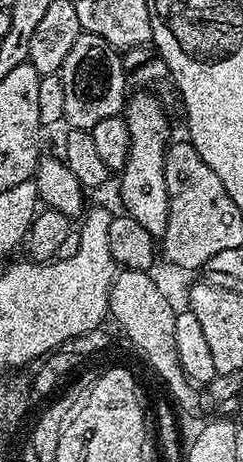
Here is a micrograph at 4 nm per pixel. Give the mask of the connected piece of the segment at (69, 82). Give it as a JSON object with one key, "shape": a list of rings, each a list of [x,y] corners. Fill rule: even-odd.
{"shape":[[[86,32],[77,36],[65,58],[61,77],[65,88],[64,119],[70,129],[91,131],[101,120],[124,113],[129,97],[129,74],[124,69],[120,51],[101,40],[101,36]]]}

